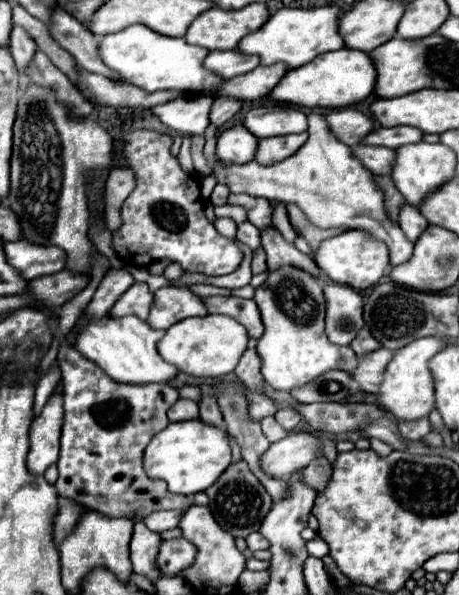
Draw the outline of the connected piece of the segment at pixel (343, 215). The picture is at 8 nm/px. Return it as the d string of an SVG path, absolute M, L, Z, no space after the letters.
M310 115L308 117L308 141L288 159L264 167L256 161L250 161L246 165L222 165L218 161L214 175L218 177L218 183L228 185L232 193L250 193L258 197L266 197L270 201L280 203L294 203L298 205L306 219L320 227L320 229L358 229L364 231L370 237L378 237L378 241L386 243L390 249L390 265L400 265L410 259L412 255L412 241L408 241L400 229L400 225L390 219L386 203L384 203L384 191L378 187L374 173L368 171L354 155L352 149L336 137L332 137L326 121L322 115Z

